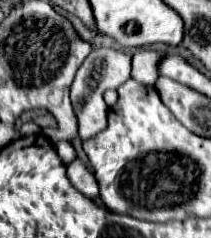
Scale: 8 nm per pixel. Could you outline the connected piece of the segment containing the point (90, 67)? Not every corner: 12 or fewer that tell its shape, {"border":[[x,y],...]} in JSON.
{"border":[[95,48],[71,84],[79,138],[107,126],[103,92],[131,78],[131,54]]}

